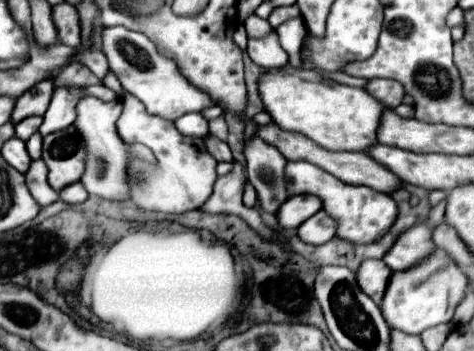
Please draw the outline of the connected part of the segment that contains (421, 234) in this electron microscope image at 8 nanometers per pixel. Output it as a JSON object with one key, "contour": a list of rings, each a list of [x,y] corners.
{"contour":[[[413,225],[407,231],[403,231],[391,249],[385,253],[383,261],[393,271],[405,271],[405,267],[413,267],[417,259],[425,259],[425,255],[431,255],[435,249],[435,243],[431,241],[431,229],[427,225]]]}

